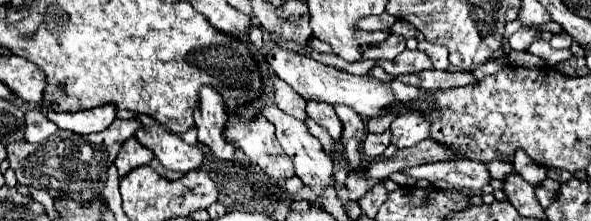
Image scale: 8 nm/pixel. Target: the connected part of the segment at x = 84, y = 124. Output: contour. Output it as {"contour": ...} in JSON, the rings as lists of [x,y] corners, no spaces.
{"contour":[[[101,105],[87,111],[75,111],[75,113],[47,113],[45,117],[51,119],[59,129],[67,129],[79,135],[87,133],[99,133],[107,129],[115,121],[117,109],[113,105]]]}

